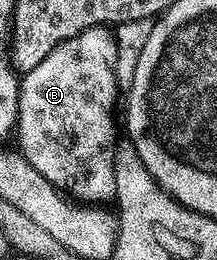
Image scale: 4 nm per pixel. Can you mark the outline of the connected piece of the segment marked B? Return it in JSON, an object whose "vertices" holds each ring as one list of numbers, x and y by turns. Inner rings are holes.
{"vertices":[[95,27,93,29,85,29,82,33,77,33,72,39,68,39,64,43,60,43,52,51,48,51,48,55,44,55,44,59,40,59,40,63,36,63,36,67,32,67,32,71,23,73,20,77,18,123,16,126,16,138,18,137,19,145,17,145,17,148,20,150,24,160,28,164,31,164,44,179,52,182,55,189,68,191,69,196,79,203,110,203,114,201,114,192,116,191,114,152,120,144,120,138,118,138,120,125,119,122,118,125,114,122,114,104,118,101,118,84,120,84,120,78,116,68,118,64,118,43,115,34,111,30,109,33,108,30,109,28,106,27]]}

